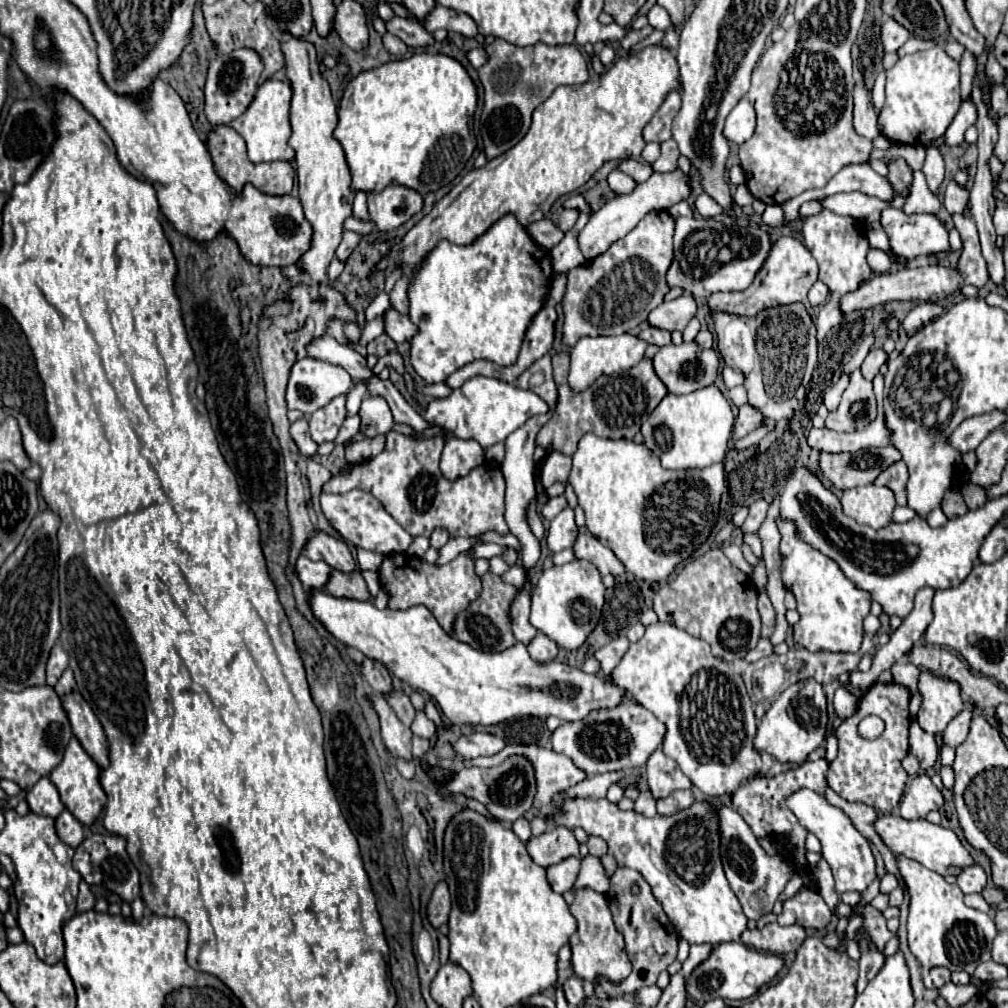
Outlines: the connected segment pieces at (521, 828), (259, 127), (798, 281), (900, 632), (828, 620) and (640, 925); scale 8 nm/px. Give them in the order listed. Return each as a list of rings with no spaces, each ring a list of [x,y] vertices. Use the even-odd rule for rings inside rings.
[[[521,817],[521,819],[517,819],[517,821],[513,821],[511,823],[511,831],[523,841],[523,843],[527,843],[527,839],[531,837],[531,829],[529,829],[529,821],[525,819],[525,817]]]
[[[267,79],[255,93],[255,99],[251,105],[245,109],[243,115],[231,121],[231,127],[243,137],[247,143],[247,153],[253,163],[263,163],[263,161],[291,161],[293,159],[293,149],[289,147],[289,135],[291,135],[291,125],[289,125],[289,101],[291,101],[291,85],[287,81],[275,81]]]
[[[785,235],[773,241],[773,247],[769,249],[769,255],[765,259],[765,267],[755,275],[753,283],[745,291],[737,293],[713,293],[708,298],[709,310],[724,311],[728,313],[741,313],[743,317],[753,317],[769,307],[789,305],[797,301],[805,301],[809,289],[817,281],[817,261],[811,257],[809,249],[799,237]]]
[[[923,587],[923,589],[917,591],[913,611],[903,619],[901,627],[891,635],[891,641],[887,645],[879,647],[879,651],[877,651],[877,655],[873,659],[871,669],[867,673],[853,671],[849,675],[849,683],[853,687],[857,687],[857,689],[871,687],[883,671],[891,669],[893,663],[897,659],[901,659],[923,637],[925,629],[929,627],[929,623],[933,619],[933,613],[931,613],[933,593],[935,593],[933,587]]]
[[[781,515],[775,519],[779,533],[781,533],[781,575],[783,585],[795,595],[797,599],[797,611],[801,619],[793,625],[793,639],[797,645],[805,647],[807,651],[833,651],[833,653],[857,653],[861,649],[863,641],[863,619],[871,611],[871,595],[869,591],[861,591],[859,587],[853,587],[845,575],[841,575],[841,567],[833,563],[827,555],[821,555],[815,547],[809,547],[803,539],[797,539],[797,527],[789,523],[789,519],[781,519]]]
[[[617,867],[609,881],[611,881],[611,887],[607,893],[609,907],[613,913],[615,927],[625,939],[625,951],[629,955],[629,961],[633,963],[633,971],[621,983],[613,983],[609,979],[597,977],[597,983],[593,987],[593,995],[597,999],[617,999],[623,995],[631,995],[641,987],[655,985],[659,973],[665,971],[675,961],[677,943],[679,943],[677,929],[673,927],[673,923],[669,923],[669,917],[665,915],[661,903],[657,903],[649,883],[641,879],[639,871],[633,871],[629,867]]]

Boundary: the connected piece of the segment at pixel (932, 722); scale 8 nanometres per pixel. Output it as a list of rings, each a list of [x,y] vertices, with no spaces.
[[[929,671],[920,672],[919,693],[923,701],[917,713],[917,721],[921,723],[921,729],[931,735],[943,733],[949,721],[963,709],[959,685]]]

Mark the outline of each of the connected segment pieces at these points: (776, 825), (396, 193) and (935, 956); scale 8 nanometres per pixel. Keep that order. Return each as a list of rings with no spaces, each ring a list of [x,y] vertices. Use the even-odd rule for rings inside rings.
[[[819,759],[819,761],[805,761],[801,767],[779,773],[775,777],[755,777],[749,783],[741,785],[733,797],[731,797],[731,807],[745,819],[745,823],[751,827],[751,831],[755,833],[755,837],[771,837],[773,841],[785,841],[785,845],[791,847],[791,851],[787,851],[787,859],[793,861],[793,871],[799,875],[807,875],[809,871],[809,863],[805,859],[805,839],[807,839],[807,831],[805,827],[801,827],[801,823],[797,823],[795,815],[787,809],[785,799],[793,793],[799,791],[803,787],[809,787],[813,791],[817,791],[819,795],[825,797],[825,789],[827,789],[827,771],[829,771],[829,761],[827,759]]]
[[[389,185],[381,193],[369,193],[369,215],[379,231],[391,231],[407,223],[423,207],[423,197],[407,187]]]
[[[899,857],[899,873],[911,895],[909,905],[909,949],[923,969],[947,967],[949,971],[967,971],[973,975],[979,963],[991,959],[991,943],[997,935],[995,923],[987,913],[971,909],[963,903],[963,893],[957,885],[949,885],[935,871],[925,869],[921,863]]]

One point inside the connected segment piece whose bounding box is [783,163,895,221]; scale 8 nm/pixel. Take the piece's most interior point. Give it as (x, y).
(862, 178)

